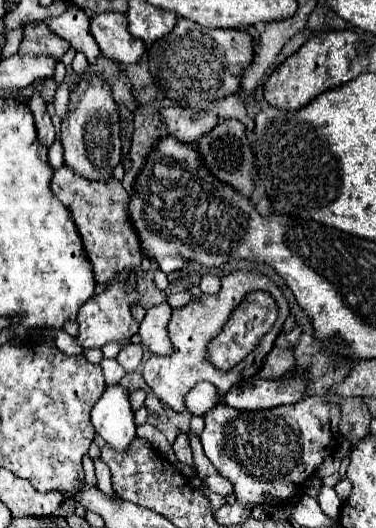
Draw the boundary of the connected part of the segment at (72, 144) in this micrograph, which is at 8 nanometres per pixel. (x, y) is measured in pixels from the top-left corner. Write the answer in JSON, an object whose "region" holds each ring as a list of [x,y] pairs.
{"region":[[[87,75],[77,81],[75,89],[69,93],[67,115],[61,119],[59,139],[65,149],[65,163],[73,167],[77,175],[95,181],[111,177],[113,167],[121,161],[121,127],[111,85],[103,75]]]}

